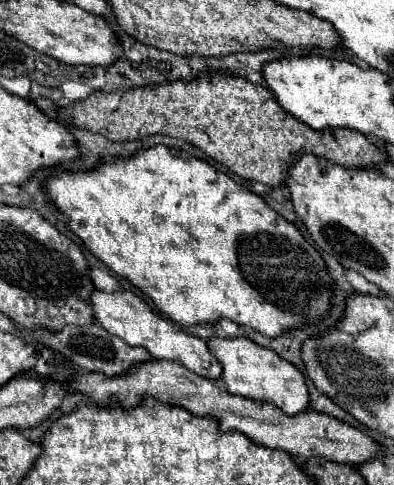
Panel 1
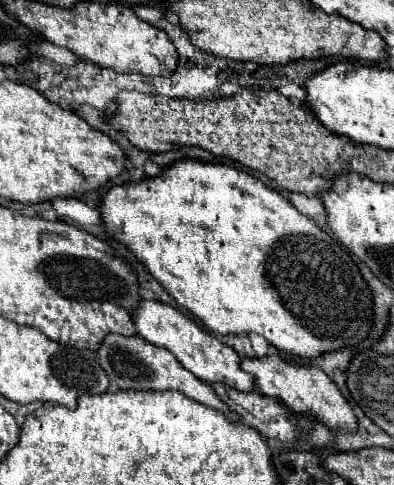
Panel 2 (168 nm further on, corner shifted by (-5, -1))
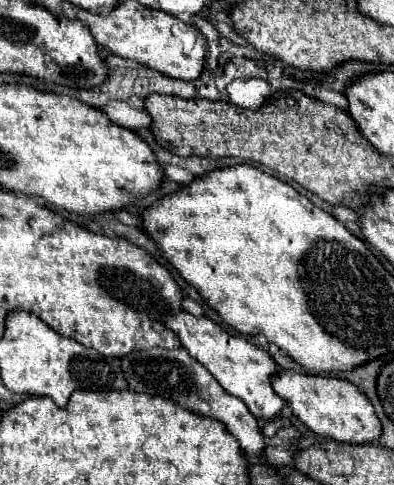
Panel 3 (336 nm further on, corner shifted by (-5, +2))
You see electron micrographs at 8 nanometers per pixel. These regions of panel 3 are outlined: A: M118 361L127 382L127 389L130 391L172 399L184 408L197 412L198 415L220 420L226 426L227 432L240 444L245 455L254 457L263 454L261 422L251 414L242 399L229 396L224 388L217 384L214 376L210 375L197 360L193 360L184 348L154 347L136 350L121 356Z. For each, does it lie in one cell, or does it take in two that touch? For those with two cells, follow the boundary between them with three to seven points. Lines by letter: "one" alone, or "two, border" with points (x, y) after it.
A: one

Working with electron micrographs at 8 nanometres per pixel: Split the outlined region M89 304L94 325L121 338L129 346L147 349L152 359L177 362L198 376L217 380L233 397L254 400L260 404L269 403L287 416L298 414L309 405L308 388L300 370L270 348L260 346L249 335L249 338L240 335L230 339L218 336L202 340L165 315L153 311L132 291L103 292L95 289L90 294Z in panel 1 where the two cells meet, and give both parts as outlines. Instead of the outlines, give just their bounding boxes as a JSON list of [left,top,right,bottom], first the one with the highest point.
[[90,289,222,380],[206,335,309,416]]

